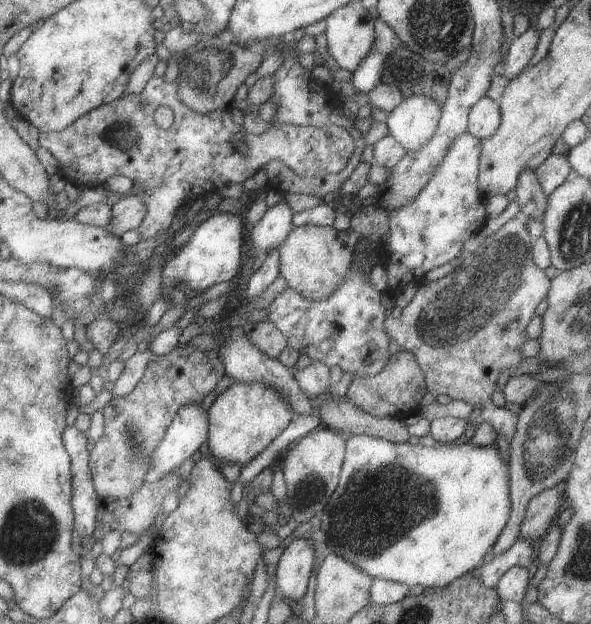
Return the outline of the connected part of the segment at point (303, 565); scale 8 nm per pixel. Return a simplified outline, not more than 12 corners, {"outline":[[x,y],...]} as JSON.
{"outline":[[294,539],[276,564],[279,596],[301,601],[313,540]]}

